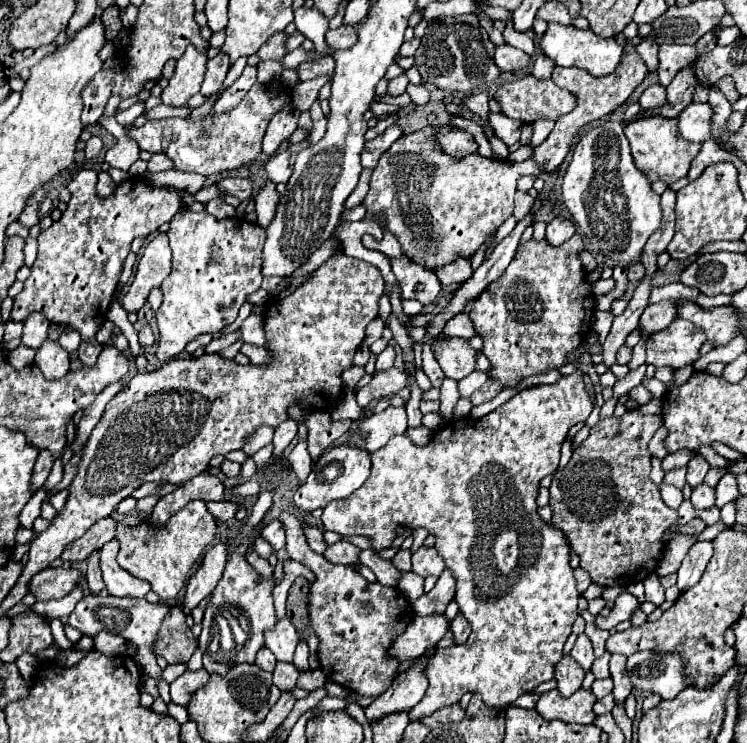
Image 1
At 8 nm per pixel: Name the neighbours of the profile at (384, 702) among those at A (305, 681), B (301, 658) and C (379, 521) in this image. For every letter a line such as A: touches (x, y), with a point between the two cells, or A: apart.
A: apart
B: apart
C: touches (427, 686)

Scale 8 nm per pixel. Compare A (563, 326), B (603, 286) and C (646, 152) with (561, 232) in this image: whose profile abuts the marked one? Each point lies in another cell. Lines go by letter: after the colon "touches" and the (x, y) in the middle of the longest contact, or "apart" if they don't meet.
A: touches (560, 243)
B: apart
C: apart

